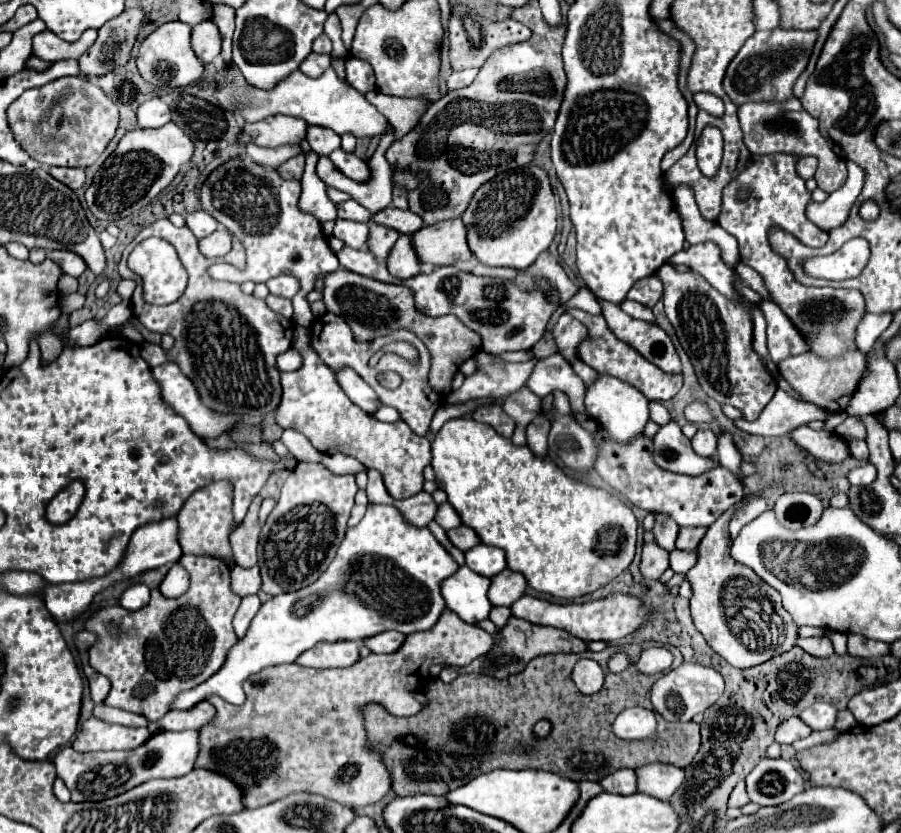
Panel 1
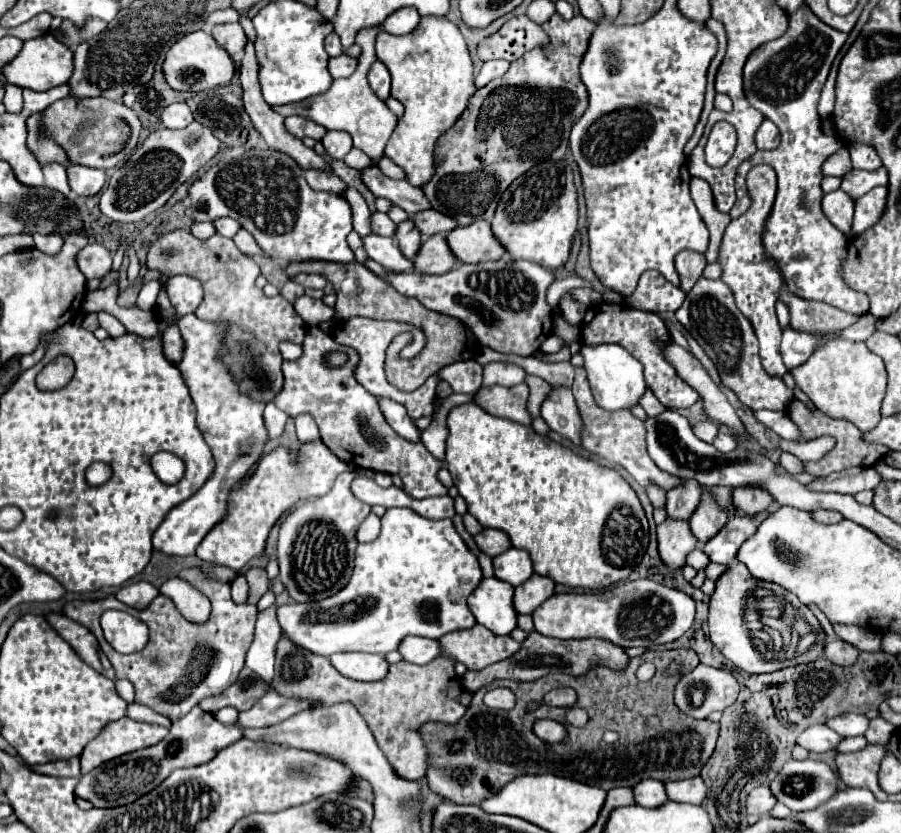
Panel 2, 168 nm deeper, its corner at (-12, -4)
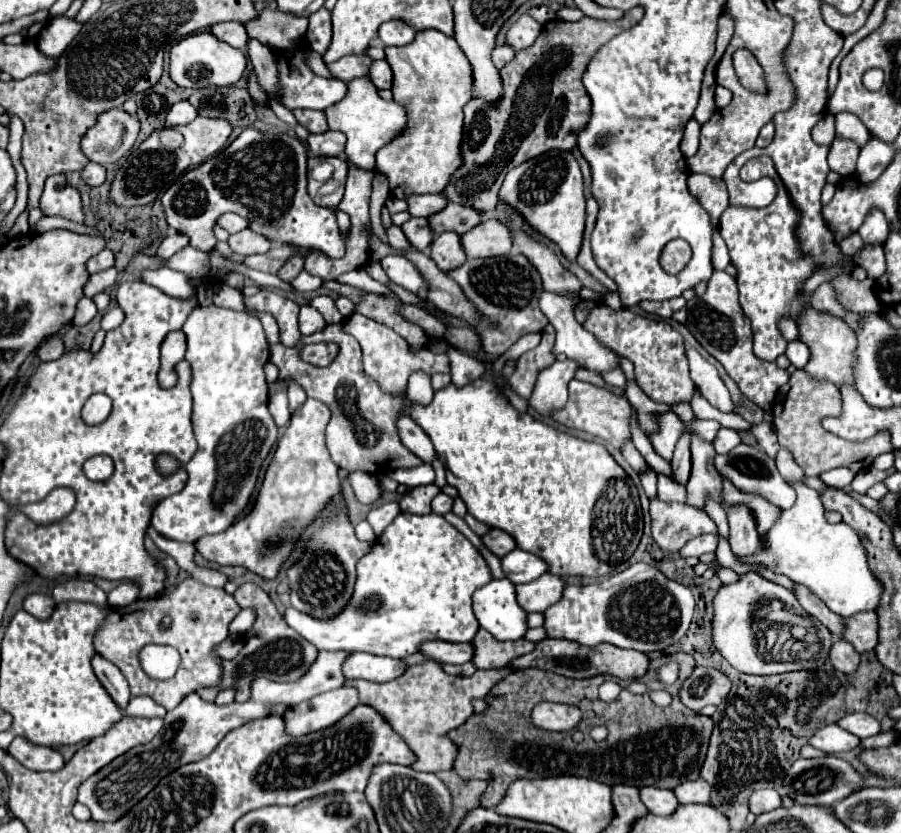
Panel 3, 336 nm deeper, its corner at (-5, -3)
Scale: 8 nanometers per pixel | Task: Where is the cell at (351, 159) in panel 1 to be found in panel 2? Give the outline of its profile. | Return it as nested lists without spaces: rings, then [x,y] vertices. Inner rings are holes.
[[[377,166],[367,168],[361,172],[363,182],[367,184],[367,188],[375,194],[375,196],[383,196],[389,198],[395,206],[403,208],[409,216],[431,208],[429,200],[425,200],[421,188],[413,188],[409,182],[405,180],[391,180],[387,176],[381,174],[381,170]]]

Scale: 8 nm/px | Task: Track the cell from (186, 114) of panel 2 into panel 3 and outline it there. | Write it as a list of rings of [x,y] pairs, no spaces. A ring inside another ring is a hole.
[[[188,101],[174,103],[166,115],[166,127],[176,127],[176,125],[186,125],[198,117],[196,109]]]

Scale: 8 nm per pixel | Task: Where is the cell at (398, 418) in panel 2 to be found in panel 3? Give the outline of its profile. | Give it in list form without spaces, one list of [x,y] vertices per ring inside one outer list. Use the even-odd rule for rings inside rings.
[[[402,415],[396,419],[398,435],[404,447],[408,447],[414,455],[418,455],[424,463],[430,463],[434,459],[434,447],[432,441],[426,437],[426,433],[412,421],[410,415]]]

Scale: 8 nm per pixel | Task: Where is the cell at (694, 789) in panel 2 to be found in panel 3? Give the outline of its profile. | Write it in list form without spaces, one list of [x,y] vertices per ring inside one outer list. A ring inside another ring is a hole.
[[[702,779],[686,781],[674,789],[674,795],[680,803],[708,803],[710,799],[710,785]]]

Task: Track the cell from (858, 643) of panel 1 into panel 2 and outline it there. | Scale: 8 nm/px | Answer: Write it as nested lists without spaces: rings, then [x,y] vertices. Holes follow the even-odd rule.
[[[833,624],[833,630],[841,640],[853,644],[855,648],[859,648],[863,652],[881,650],[881,634],[877,634],[873,630],[865,630],[861,626],[835,626],[835,624]]]

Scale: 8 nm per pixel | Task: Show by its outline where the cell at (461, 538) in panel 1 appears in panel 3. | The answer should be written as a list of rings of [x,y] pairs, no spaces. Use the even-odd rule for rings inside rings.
[[[490,529],[486,535],[482,535],[482,541],[496,557],[504,557],[516,547],[516,541],[502,529]]]

